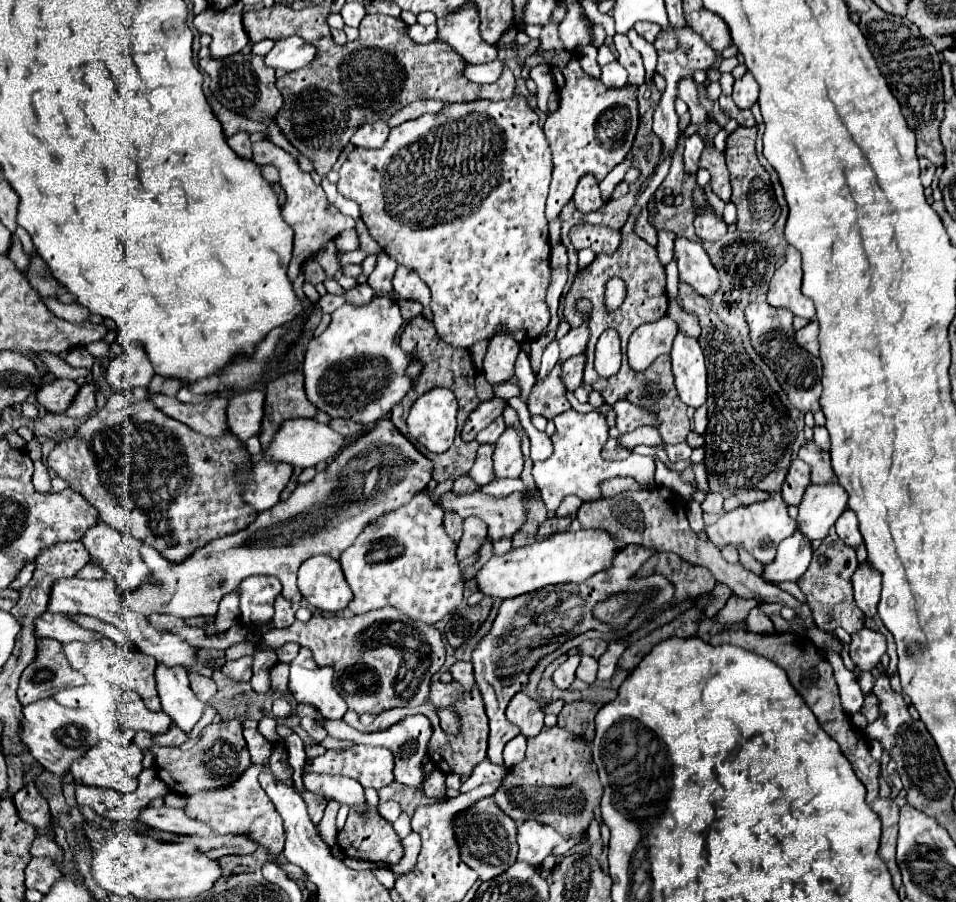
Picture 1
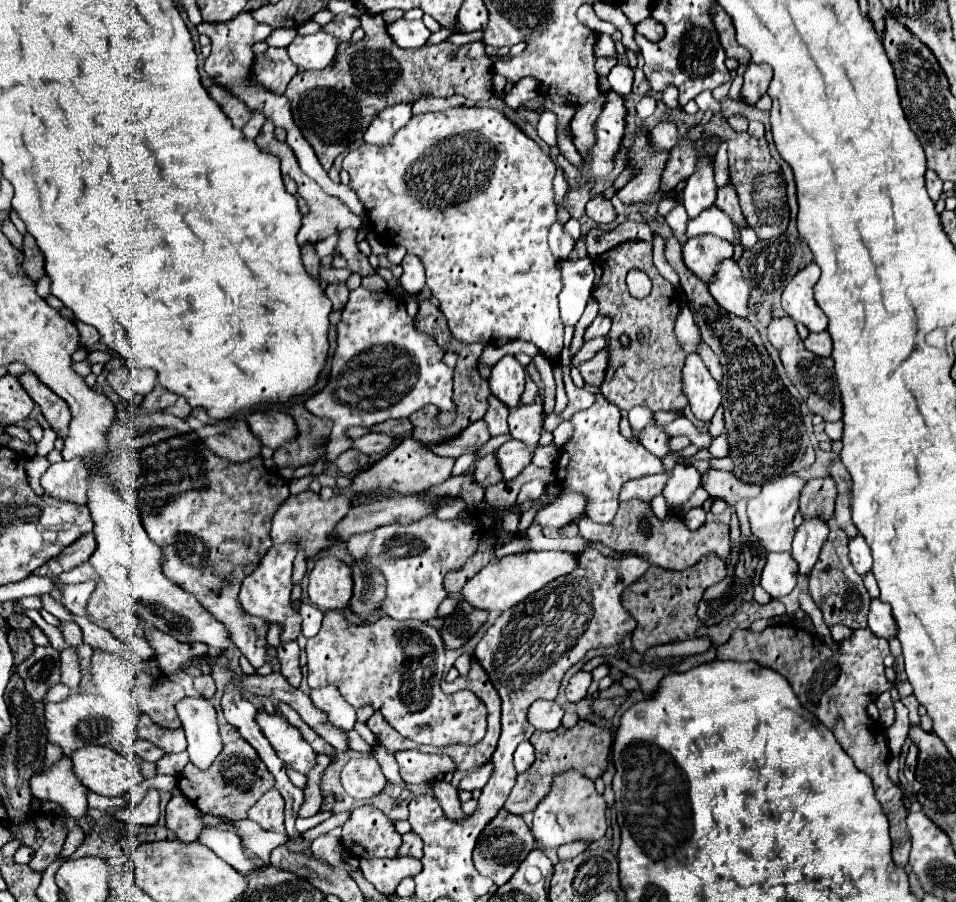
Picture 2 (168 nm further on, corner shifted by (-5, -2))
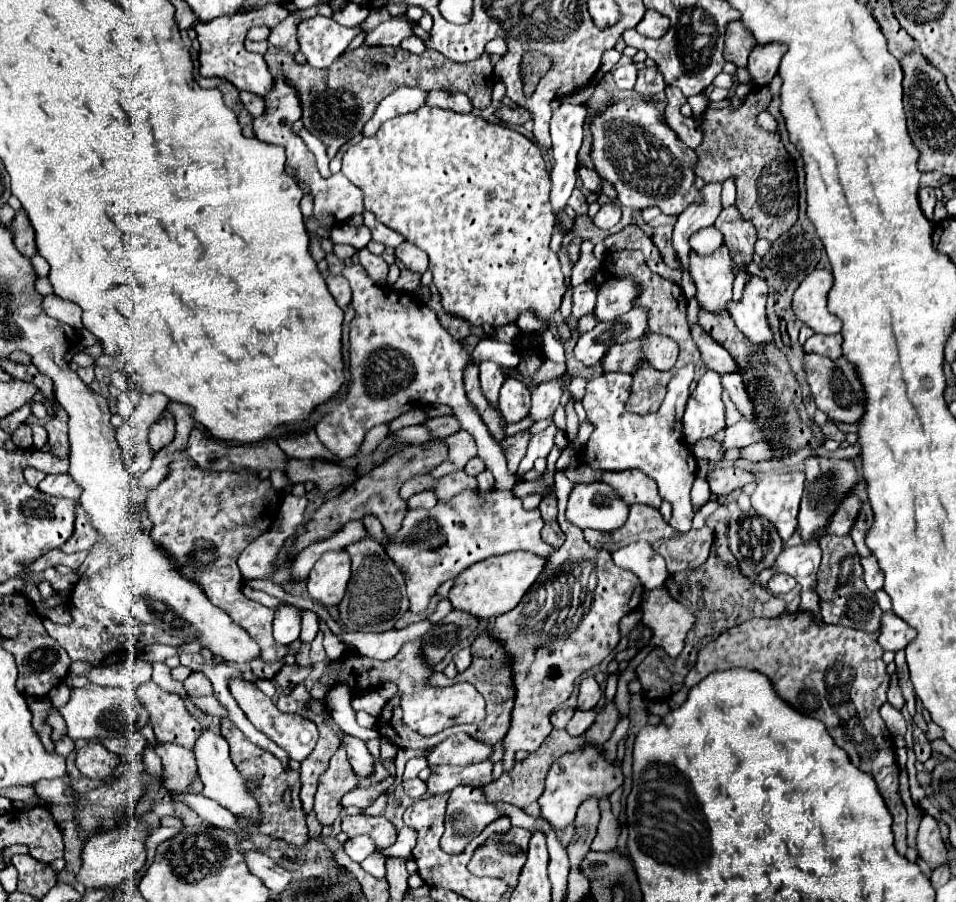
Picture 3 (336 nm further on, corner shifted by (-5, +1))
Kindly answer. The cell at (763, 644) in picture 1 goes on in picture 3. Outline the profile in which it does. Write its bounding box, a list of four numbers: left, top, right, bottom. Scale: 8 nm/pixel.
[683,611,907,855]

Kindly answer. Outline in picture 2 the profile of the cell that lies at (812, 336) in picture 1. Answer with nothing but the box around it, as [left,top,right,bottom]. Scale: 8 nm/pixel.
[805,332,833,356]

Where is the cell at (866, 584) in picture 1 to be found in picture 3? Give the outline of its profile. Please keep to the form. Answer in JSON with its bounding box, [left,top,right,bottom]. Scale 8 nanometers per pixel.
[879,613,915,651]

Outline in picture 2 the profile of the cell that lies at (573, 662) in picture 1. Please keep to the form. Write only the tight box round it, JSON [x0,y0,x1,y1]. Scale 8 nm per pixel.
[565,670,593,702]

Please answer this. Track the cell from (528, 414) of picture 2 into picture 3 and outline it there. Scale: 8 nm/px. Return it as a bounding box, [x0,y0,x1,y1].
[529,377,563,421]

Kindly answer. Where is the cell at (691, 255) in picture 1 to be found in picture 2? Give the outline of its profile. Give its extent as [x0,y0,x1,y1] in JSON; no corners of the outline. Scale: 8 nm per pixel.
[709,260,751,318]

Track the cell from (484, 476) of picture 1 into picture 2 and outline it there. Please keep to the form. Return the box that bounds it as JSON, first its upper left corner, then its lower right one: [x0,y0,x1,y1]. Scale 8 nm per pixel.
[497,440,537,480]

